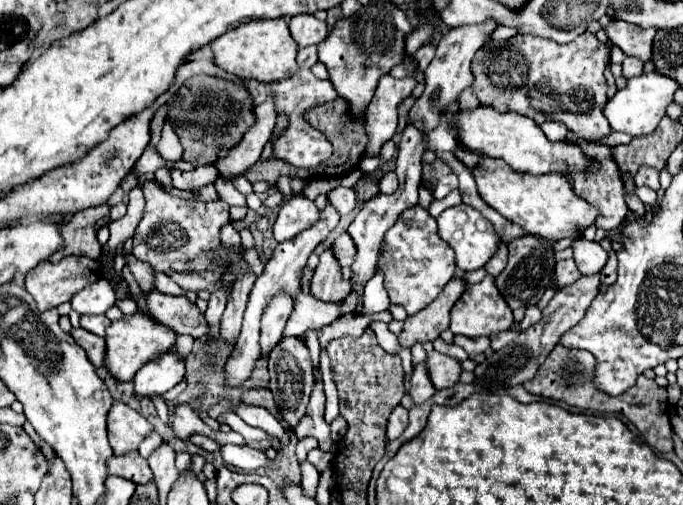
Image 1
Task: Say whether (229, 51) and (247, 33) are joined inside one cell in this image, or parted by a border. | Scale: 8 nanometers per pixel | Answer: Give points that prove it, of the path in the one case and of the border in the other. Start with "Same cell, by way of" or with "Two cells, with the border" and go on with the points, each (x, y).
Same cell, by way of (237, 43)

